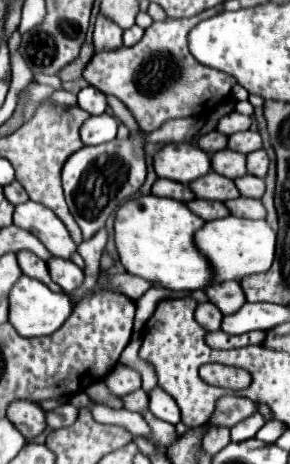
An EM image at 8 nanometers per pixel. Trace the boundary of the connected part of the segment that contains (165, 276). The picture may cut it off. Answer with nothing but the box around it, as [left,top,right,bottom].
[114,194,212,290]

